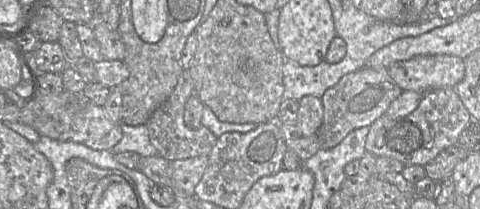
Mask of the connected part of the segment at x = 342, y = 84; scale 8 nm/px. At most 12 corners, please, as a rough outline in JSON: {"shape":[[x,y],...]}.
{"shape":[[363,67],[321,97],[320,149],[383,116],[402,89]]}

